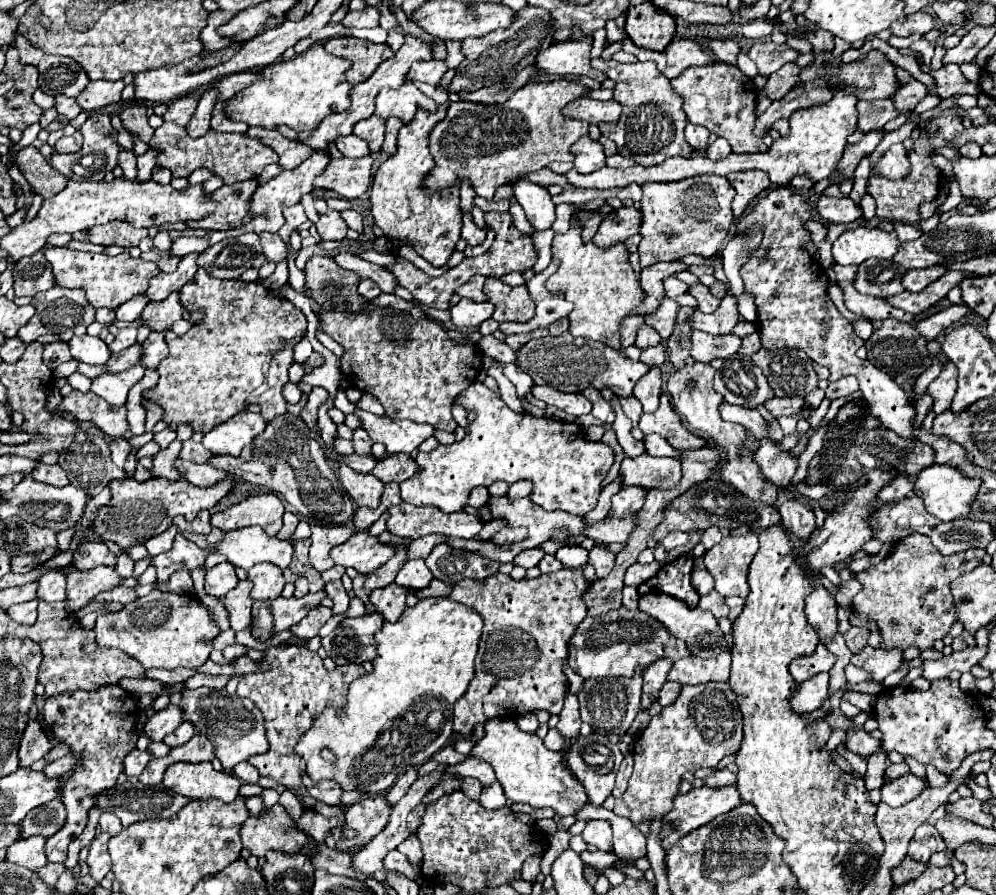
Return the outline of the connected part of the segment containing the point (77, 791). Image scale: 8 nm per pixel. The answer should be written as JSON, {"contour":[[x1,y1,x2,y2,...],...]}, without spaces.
{"contour":[[100,686,96,692,64,692,60,696,50,696,44,702,42,716,52,732,52,738,66,744,78,758,78,764,74,766,72,774,64,778,64,784,60,788,60,800,64,802,68,812,66,824,46,840,48,860,64,862,68,844,82,834,88,822,88,810,92,808,92,802,86,800,92,796,92,792,102,792,116,786,124,756,136,748,138,734,134,732,134,728,138,724,138,716,134,712,122,712,122,708,118,710,114,694,112,698,108,698,108,686]]}

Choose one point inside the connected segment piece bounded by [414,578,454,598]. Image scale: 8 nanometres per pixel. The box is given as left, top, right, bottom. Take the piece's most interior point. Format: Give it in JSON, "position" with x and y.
{"position":[436,587]}

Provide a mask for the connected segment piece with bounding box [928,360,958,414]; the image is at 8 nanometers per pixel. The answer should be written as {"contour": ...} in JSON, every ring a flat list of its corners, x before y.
{"contour":[[948,360,948,364,944,364,940,376,928,386,928,392,934,398,934,408,932,410,936,414,950,408,950,402,956,394,956,376,958,376,958,368,956,368,956,364,952,364]]}

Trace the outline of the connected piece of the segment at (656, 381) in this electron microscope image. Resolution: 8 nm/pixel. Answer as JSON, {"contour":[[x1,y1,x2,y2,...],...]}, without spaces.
{"contour":[[654,366,646,376,642,376,634,388,634,396,644,406,644,412,654,412,658,408,658,396,660,396,660,368]]}

